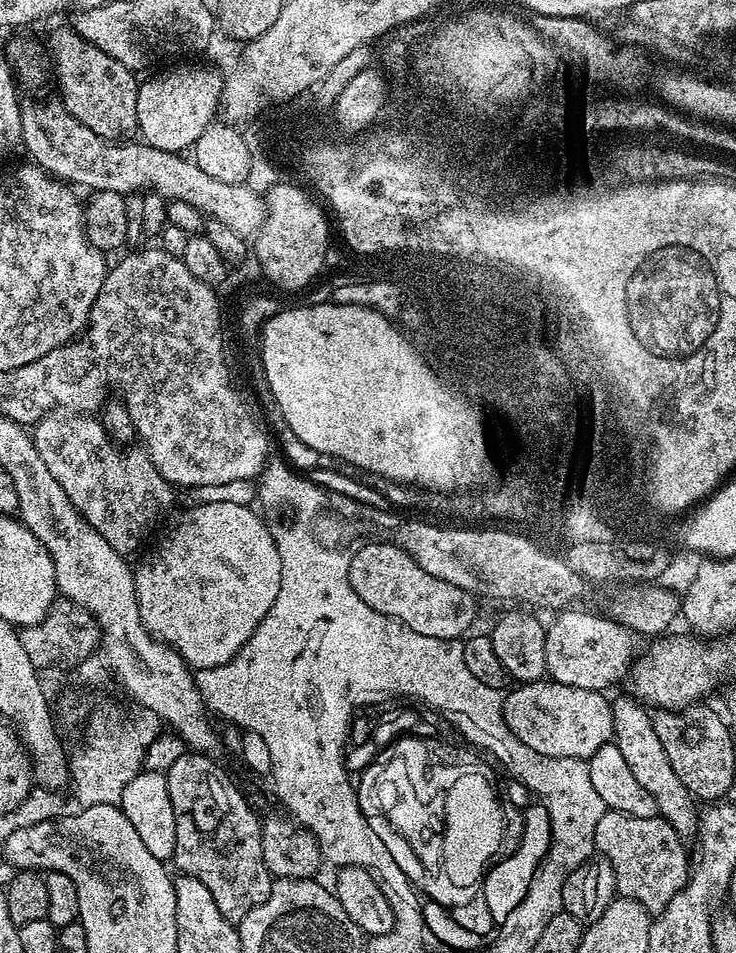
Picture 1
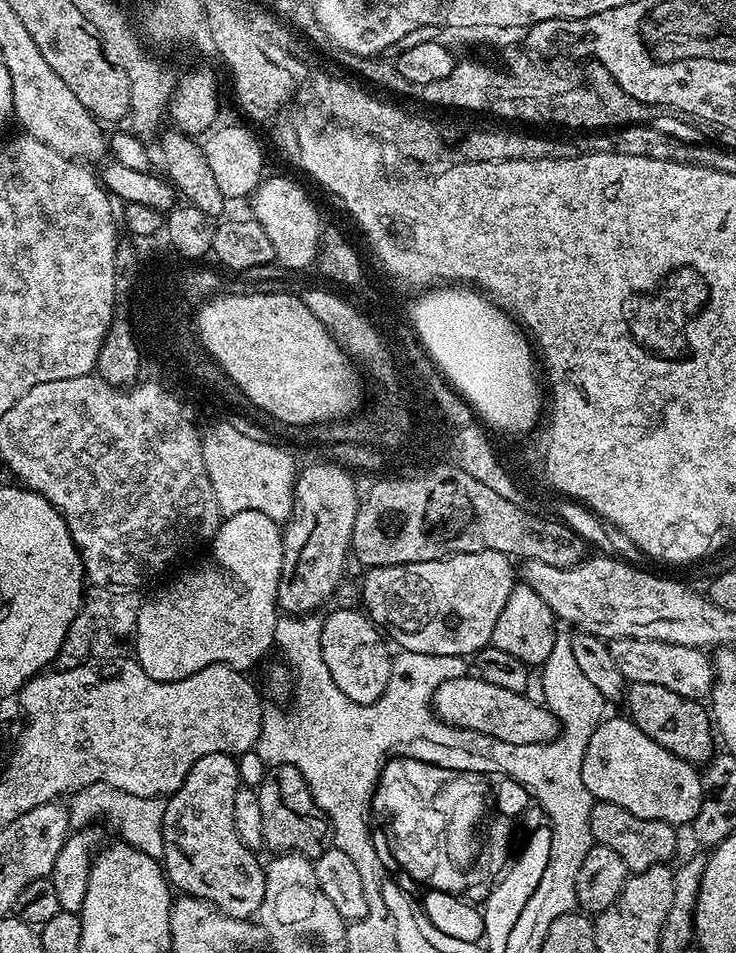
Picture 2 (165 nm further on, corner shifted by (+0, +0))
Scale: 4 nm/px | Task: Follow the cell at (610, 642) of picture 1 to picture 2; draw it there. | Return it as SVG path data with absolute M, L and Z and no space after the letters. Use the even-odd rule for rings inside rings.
M646 638L633 640L613 640L610 644L612 657L618 670L628 682L650 682L659 686L666 686L675 694L684 695L688 699L699 701L707 697L712 690L714 673L712 661L707 651L678 646L670 642L658 642Z

